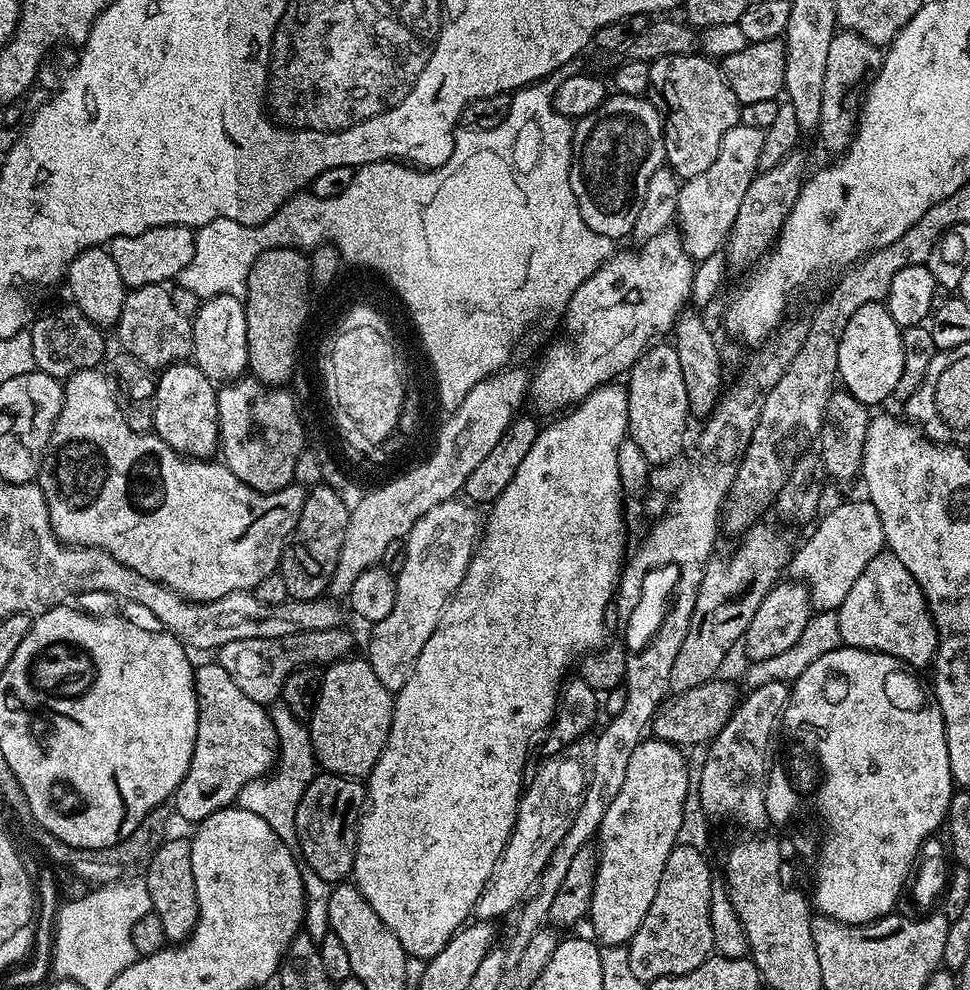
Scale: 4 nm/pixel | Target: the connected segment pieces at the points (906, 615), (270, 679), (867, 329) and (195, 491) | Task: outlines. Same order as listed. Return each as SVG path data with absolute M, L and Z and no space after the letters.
M879 552L862 570L858 582L846 594L846 602L836 612L841 641L849 648L890 654L909 669L924 668L936 659L940 638L926 598L910 570L892 552Z
M345 627L334 630L304 631L286 638L246 638L238 642L226 642L218 649L218 663L230 674L234 686L265 706L281 699L286 678L297 666L320 666L320 652L328 652L328 644L340 644L340 636L351 631Z
M887 303L867 304L854 310L846 330L842 330L842 342L838 342L838 380L843 391L858 402L875 406L895 393L901 374L902 329L890 318Z
M96 368L84 369L81 372L74 373L63 381L63 385L64 405L58 414L56 425L52 428L52 435L56 438L61 436L65 440L65 444L64 448L58 449L56 453L54 453L55 451L51 453L50 464L52 460L52 469L49 472L47 469L42 476L42 487L48 503L52 529L61 542L77 548L102 548L122 566L138 570L138 574L142 574L142 578L150 578L154 582L165 584L172 592L176 592L184 599L193 602L217 600L231 592L254 590L258 586L258 582L262 582L262 578L266 578L271 572L279 569L280 557L292 535L292 531L296 528L298 518L302 514L306 495L305 485L293 482L277 492L259 492L250 486L246 486L246 482L239 480L227 464L223 462L217 462L212 458L193 460L175 452L165 440L160 439L152 432L130 430L109 377Z

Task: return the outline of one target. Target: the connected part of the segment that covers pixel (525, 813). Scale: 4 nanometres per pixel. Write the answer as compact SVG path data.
M577 742L567 745L557 756L552 756L536 772L536 777L531 777L530 783L525 787L520 797L520 809L516 812L516 825L506 842L506 846L500 855L498 866L494 874L488 879L488 884L482 890L482 894L476 903L475 919L499 921L499 916L507 912L515 913L523 905L524 901L531 897L535 887L540 882L542 870L550 862L554 850L566 838L566 830L570 830L570 822L578 814L578 806L582 806L584 795L588 789L588 777L592 762L593 745L588 742Z

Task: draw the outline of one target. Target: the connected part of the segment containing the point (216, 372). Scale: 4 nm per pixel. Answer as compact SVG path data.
M210 296L192 322L191 359L214 382L235 382L248 372L248 343L244 302L238 296Z

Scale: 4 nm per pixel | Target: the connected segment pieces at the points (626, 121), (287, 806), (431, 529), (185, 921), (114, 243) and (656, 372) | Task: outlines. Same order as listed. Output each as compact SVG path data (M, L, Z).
M609 95L598 110L579 117L572 129L570 186L574 190L578 210L594 234L609 236L613 242L619 241L619 236L627 237L631 233L634 218L638 218L638 210L642 210L642 198L646 198L646 186L654 170L665 163L662 116L656 113L650 101L642 96Z
M282 702L271 707L270 715L276 732L277 764L268 775L250 782L240 791L238 804L250 810L250 814L258 814L258 818L262 818L262 822L266 822L266 826L270 826L270 830L274 830L284 844L292 846L296 844L298 806L302 794L317 773L318 765L309 727Z
M453 498L434 506L434 510L426 510L426 514L422 514L422 518L418 518L418 522L414 522L414 526L408 531L405 565L400 572L395 573L394 610L390 610L386 618L371 625L372 637L368 640L366 653L368 665L372 667L374 674L378 674L378 682L382 682L388 692L395 694L402 690L402 686L406 686L412 669L418 662L418 654L422 654L422 646L426 646L430 634L434 634L444 608L458 590L458 586L462 586L462 578L466 578L472 554L482 539L482 516L475 511L479 512L471 503Z
M186 838L165 839L145 869L143 881L150 895L152 911L161 919L168 943L184 943L191 936L198 916L191 841Z
M167 224L146 230L142 234L133 236L116 236L110 241L110 251L114 258L114 266L118 266L118 274L122 274L122 282L125 289L141 288L151 284L167 285L168 280L175 281L180 271L190 266L190 258L194 258L194 246L196 245L196 234L193 229L181 224Z
M653 343L626 376L628 436L642 450L642 454L646 454L652 466L668 466L675 461L672 459L684 448L684 435L688 432L690 421L678 350L671 343L664 343Z

